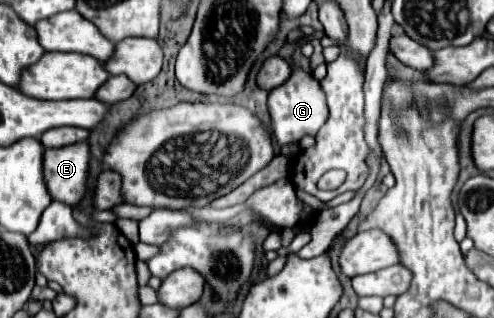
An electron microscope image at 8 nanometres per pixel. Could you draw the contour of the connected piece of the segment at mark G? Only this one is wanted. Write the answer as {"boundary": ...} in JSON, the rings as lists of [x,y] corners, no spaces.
{"boundary":[[[293,66],[291,76],[279,88],[273,88],[269,92],[269,114],[273,120],[273,134],[275,134],[279,146],[297,142],[305,134],[317,134],[317,130],[325,124],[325,120],[329,116],[319,80],[315,80],[309,72]]]}

